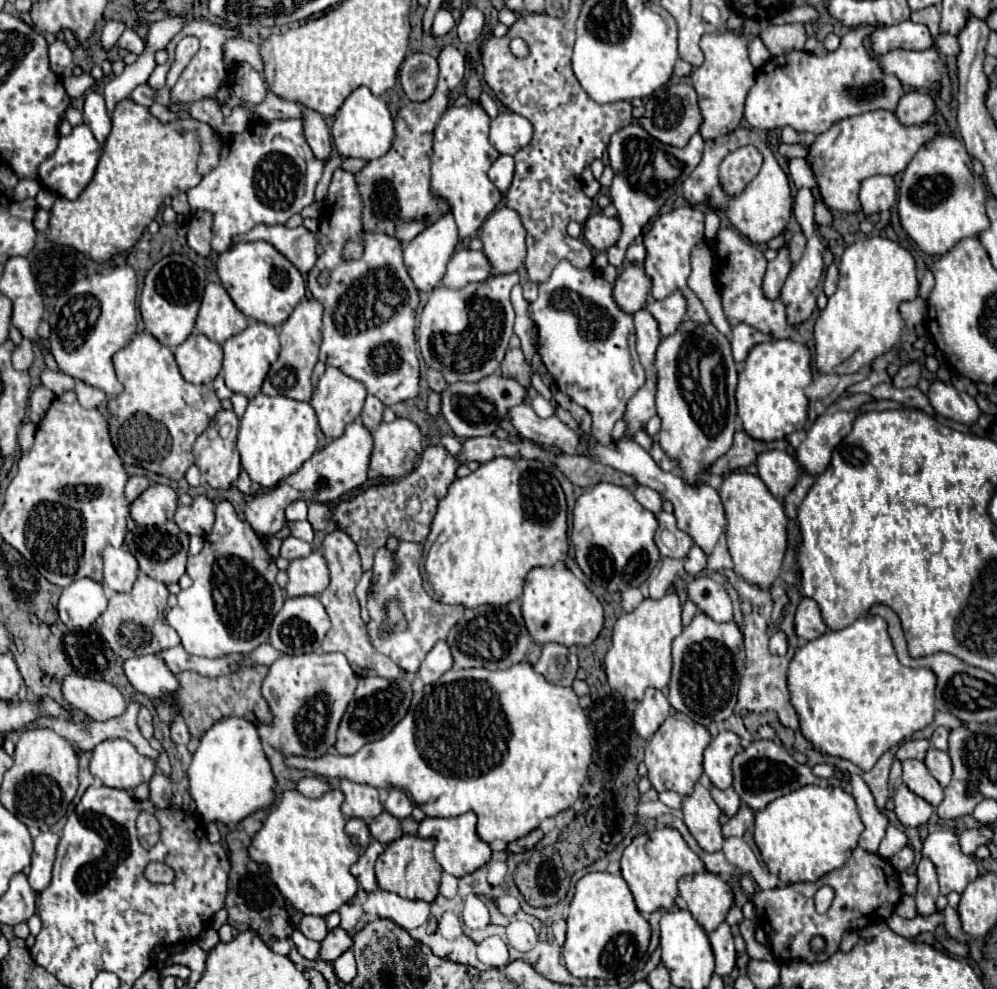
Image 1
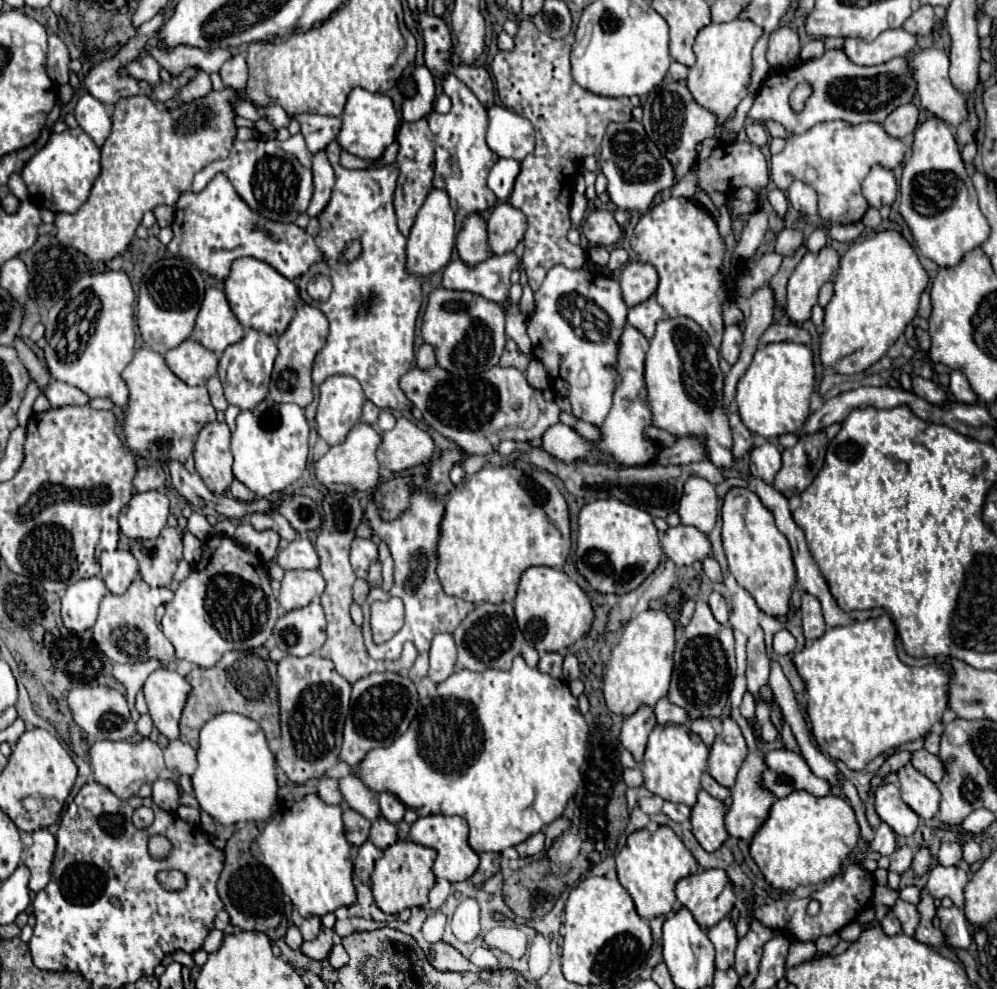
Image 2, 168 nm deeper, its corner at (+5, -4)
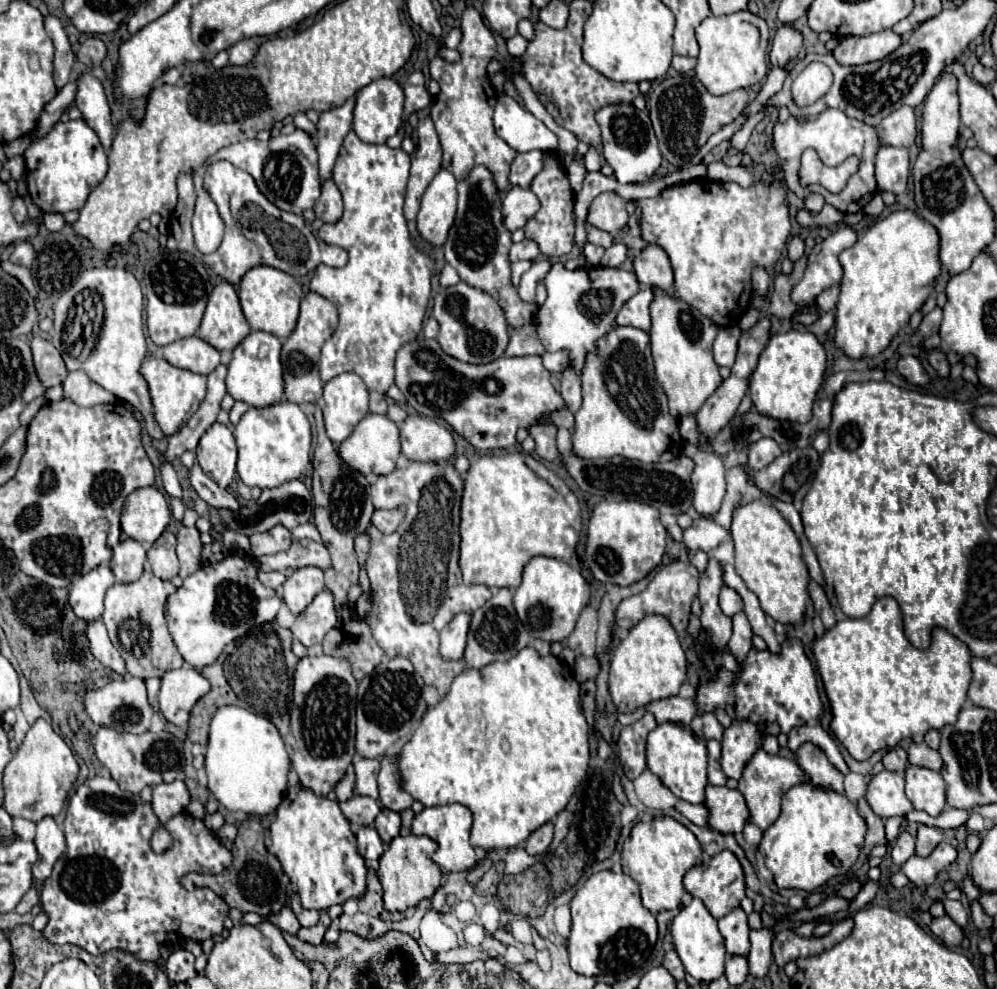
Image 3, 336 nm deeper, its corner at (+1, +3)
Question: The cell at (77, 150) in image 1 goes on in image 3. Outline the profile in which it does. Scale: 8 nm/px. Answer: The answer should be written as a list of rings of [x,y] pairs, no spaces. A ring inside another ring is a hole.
[[[83,120],[57,122],[43,138],[33,142],[25,152],[27,190],[43,212],[81,210],[91,190],[107,174],[107,154],[97,134]]]

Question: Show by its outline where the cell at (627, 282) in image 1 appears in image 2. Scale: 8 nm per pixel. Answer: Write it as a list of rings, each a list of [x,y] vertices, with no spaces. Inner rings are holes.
[[[629,261],[621,273],[621,291],[625,295],[625,303],[629,307],[643,303],[657,291],[657,271],[649,263],[641,261]]]

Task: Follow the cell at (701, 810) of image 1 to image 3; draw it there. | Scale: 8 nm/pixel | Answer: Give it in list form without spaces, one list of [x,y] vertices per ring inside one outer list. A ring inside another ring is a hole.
[[[709,784],[703,804],[709,810],[709,826],[719,834],[739,834],[747,824],[749,812],[739,790]]]

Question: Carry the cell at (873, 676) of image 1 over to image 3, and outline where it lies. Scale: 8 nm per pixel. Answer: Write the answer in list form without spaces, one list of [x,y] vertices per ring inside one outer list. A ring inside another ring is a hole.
[[[889,596],[879,598],[867,616],[845,618],[837,622],[811,644],[811,652],[831,704],[831,730],[855,760],[867,760],[873,752],[893,748],[901,740],[919,732],[925,734],[931,728],[941,730],[945,724],[953,724],[963,702],[967,700],[967,688],[971,682],[969,648],[941,628],[933,632],[931,648],[925,652],[913,648],[903,634],[901,610]]]

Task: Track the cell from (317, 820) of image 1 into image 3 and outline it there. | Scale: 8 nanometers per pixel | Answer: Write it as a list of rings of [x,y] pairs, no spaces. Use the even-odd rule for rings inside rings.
[[[301,788],[293,800],[285,798],[271,822],[269,852],[277,856],[291,884],[297,888],[305,910],[327,910],[365,892],[367,868],[357,852],[349,820],[345,820],[339,802],[321,798],[309,788]]]

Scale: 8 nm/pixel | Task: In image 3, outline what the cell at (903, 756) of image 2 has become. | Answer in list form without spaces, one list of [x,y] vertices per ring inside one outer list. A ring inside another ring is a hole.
[[[891,748],[885,756],[883,756],[883,766],[885,770],[893,770],[893,772],[899,772],[903,774],[905,768],[907,768],[909,760],[907,760],[907,752],[903,748]]]

